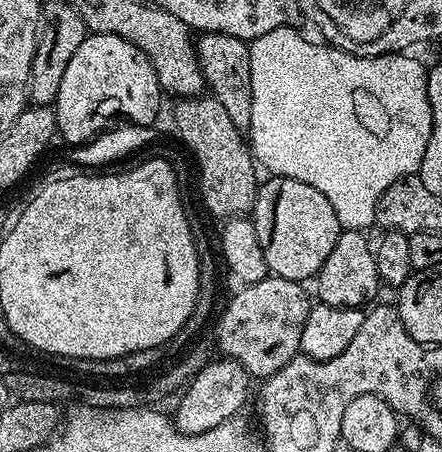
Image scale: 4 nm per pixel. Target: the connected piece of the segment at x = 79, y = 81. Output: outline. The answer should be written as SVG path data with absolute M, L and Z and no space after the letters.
M88 34L87 39L81 41L77 53L73 53L73 58L65 69L65 77L61 77L61 89L57 89L53 110L58 138L63 138L67 145L86 143L100 134L110 124L107 122L118 115L124 115L124 120L150 127L159 115L159 95L161 96L161 88L157 73L149 57L145 57L145 53L137 49L137 45L116 35Z

